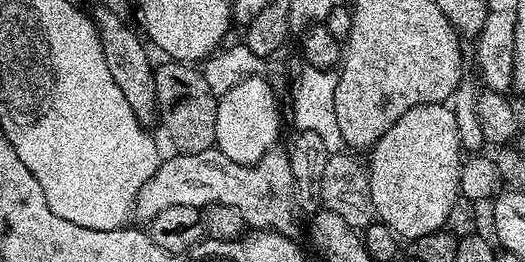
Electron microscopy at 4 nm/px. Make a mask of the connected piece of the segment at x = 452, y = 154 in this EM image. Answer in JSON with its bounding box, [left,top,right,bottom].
[367,104,463,241]

